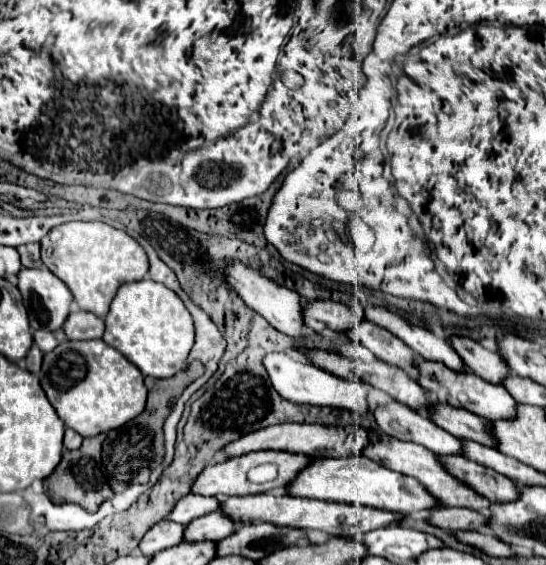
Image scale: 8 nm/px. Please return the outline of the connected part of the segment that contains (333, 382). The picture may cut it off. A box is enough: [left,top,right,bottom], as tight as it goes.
[265,352,371,416]

